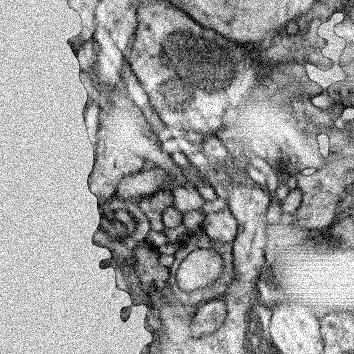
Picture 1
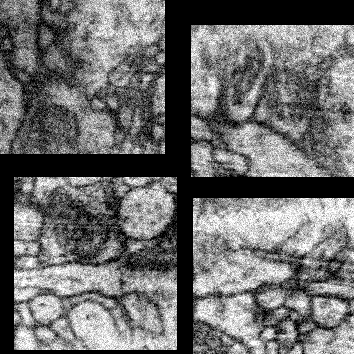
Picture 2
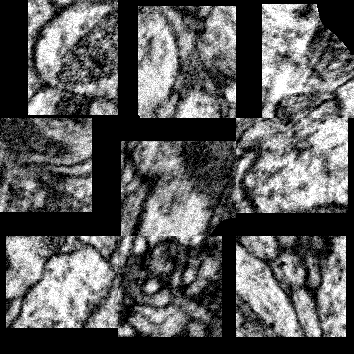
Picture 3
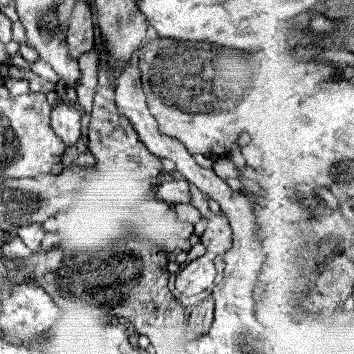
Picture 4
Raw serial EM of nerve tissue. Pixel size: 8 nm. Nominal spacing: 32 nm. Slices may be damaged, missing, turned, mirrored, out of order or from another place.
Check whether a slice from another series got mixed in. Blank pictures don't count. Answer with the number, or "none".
3

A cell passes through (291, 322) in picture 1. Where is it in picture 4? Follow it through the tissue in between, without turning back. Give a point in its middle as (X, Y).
(297, 342)

